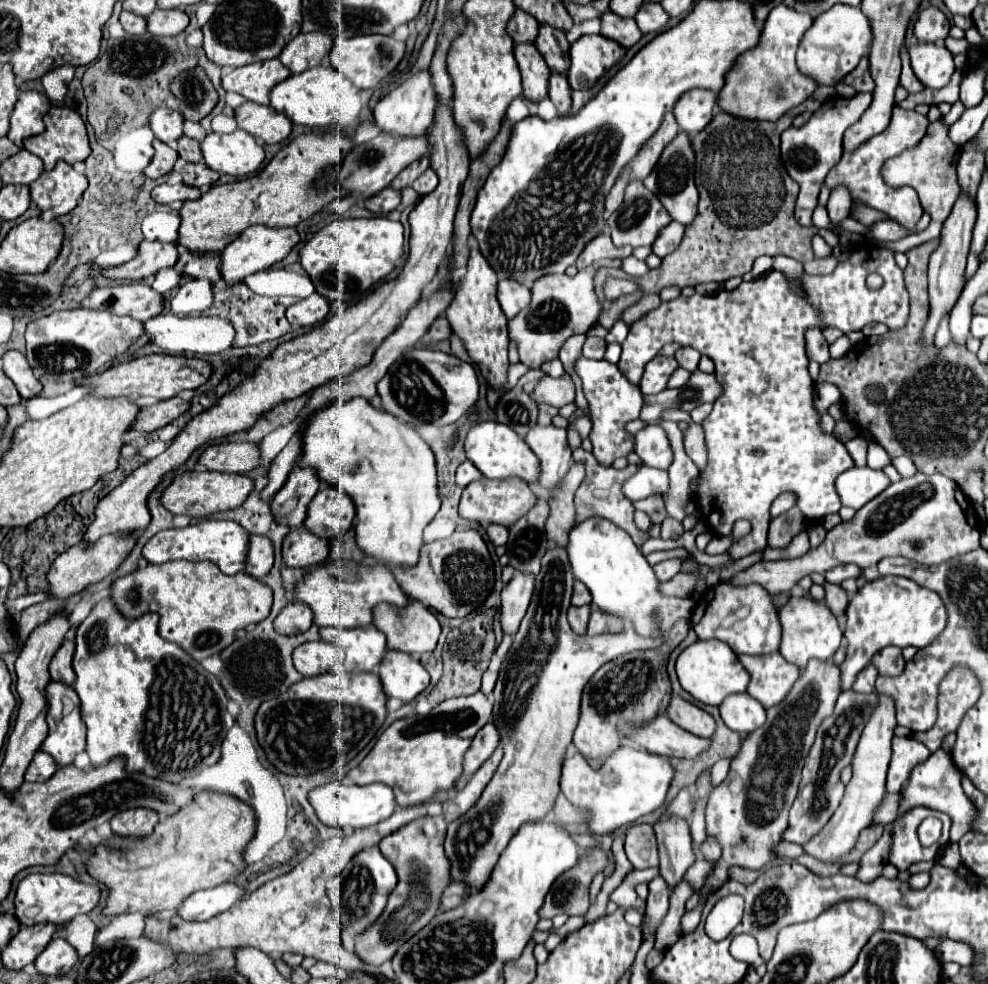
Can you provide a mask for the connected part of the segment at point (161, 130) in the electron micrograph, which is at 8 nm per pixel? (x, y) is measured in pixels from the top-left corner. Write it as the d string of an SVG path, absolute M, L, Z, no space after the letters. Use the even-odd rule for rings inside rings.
M166 106L162 108L156 108L152 114L150 114L150 128L154 132L154 136L166 144L174 144L184 132L184 118L180 112L176 110L170 110Z

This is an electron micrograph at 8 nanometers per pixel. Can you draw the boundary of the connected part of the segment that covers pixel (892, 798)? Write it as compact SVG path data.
M902 792L886 794L886 796L884 796L882 804L874 810L874 824L886 826L886 824L894 822L894 818L896 818L896 814L898 814L898 808L900 808L900 802L902 802L902 800L900 800L900 794L902 794Z

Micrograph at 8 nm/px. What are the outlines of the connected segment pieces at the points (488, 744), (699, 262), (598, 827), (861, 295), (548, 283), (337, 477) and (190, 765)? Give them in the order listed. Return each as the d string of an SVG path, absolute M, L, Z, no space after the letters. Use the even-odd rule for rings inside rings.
M488 722L478 736L472 740L470 748L466 750L466 762L464 762L464 772L458 780L458 784L446 792L438 792L434 800L428 800L426 804L416 804L408 808L398 808L390 820L384 820L382 824L374 824L370 828L360 828L348 832L342 839L332 838L322 842L320 846L314 848L314 852L302 860L298 866L294 866L288 874L270 880L268 884L260 886L256 892L250 896L242 898L234 908L228 912L222 912L220 916L214 916L206 922L186 922L180 916L172 916L170 920L160 920L158 916L148 916L146 918L146 930L144 936L154 938L156 942L168 944L170 948L178 948L180 952L210 952L216 948L238 948L238 946L254 946L266 954L284 954L284 952L294 952L302 956L312 956L316 960L320 958L330 958L330 952L334 952L334 944L342 944L340 938L340 924L330 918L330 910L320 902L326 896L326 882L328 878L339 874L348 862L358 854L362 848L376 846L384 836L396 832L398 828L410 824L412 820L428 816L426 806L430 802L446 802L452 798L452 794L464 784L480 766L482 762L496 750L498 746L498 732L492 722Z
M718 112L712 122L692 138L696 152L696 186L700 192L698 214L692 224L686 226L682 244L662 258L656 270L638 278L638 284L646 292L660 292L664 286L696 286L702 282L726 282L734 276L744 276L750 272L754 260L762 254L768 256L790 256L798 262L808 262L814 258L812 238L818 234L816 226L800 226L794 218L794 202L798 196L798 184L786 174L780 162L780 134L774 122L752 122L732 118Z
M620 746L614 756L606 758L600 770L592 770L586 758L578 752L568 756L562 764L560 790L576 810L586 810L590 814L586 826L592 834L608 834L660 808L672 776L674 770L666 758L654 756L636 746Z
M874 246L874 248L868 248L868 250L864 248L864 250L860 250L858 254L854 252L854 254L850 256L848 262L838 264L836 270L834 270L832 274L828 274L828 276L808 276L808 274L804 274L804 292L802 292L802 294L792 290L792 286L790 286L790 282L788 282L788 278L786 278L784 274L772 270L772 272L760 276L760 278L754 278L754 280L750 280L750 282L742 282L742 284L740 284L738 288L734 288L732 292L720 290L718 294L712 294L712 296L694 294L694 296L690 296L690 298L688 298L688 296L678 296L678 298L674 298L674 300L670 300L670 302L662 302L658 308L650 310L646 316L642 316L638 322L634 322L634 324L630 326L630 332L628 332L626 340L622 342L622 356L620 356L620 360L618 360L618 368L620 368L620 372L622 372L632 384L636 384L636 386L640 384L640 378L642 378L642 372L644 372L644 366L648 364L648 360L654 358L654 356L658 354L658 350L660 350L664 344L668 344L668 342L676 342L676 344L680 344L680 346L690 346L690 348L698 350L700 354L712 358L714 364L716 364L716 378L718 378L718 382L724 386L724 394L714 402L712 412L710 412L708 418L702 422L702 428L704 428L704 434L706 434L706 446L708 446L708 466L706 466L704 476L700 478L700 490L698 490L696 498L698 498L698 506L700 506L702 514L706 516L706 522L708 522L708 524L712 526L712 530L714 530L716 534L720 534L720 536L730 536L736 520L748 520L748 522L752 524L752 530L750 530L744 538L736 540L736 542L728 548L728 554L730 554L730 560L732 560L732 562L744 558L744 556L748 556L748 554L752 554L752 552L756 552L756 550L764 550L764 548L766 548L766 544L768 544L768 524L770 524L770 520L772 520L772 516L770 516L770 504L772 504L782 492L794 492L794 494L798 496L798 504L796 504L796 506L800 508L800 512L802 512L808 520L818 520L818 518L824 518L826 514L834 514L834 512L838 512L840 506L842 506L842 504L840 504L840 496L838 496L838 492L836 492L836 488L834 488L834 482L836 482L836 478L838 478L844 470L848 470L848 468L854 466L854 460L850 458L846 446L844 446L840 440L836 440L834 434L826 434L826 432L822 432L822 428L820 428L820 412L814 408L814 380L812 380L810 374L808 374L808 356L806 356L806 350L804 350L804 332L806 332L806 328L808 328L808 326L818 326L818 328L820 328L820 326L834 326L834 328L842 330L844 334L848 334L848 332L862 330L862 328L864 328L866 324L870 324L870 322L882 322L882 324L888 326L888 330L902 330L902 328L906 326L906 320L908 320L908 292L906 292L906 286L904 286L902 270L896 266L896 262L894 262L894 252L892 252L892 250ZM872 272L876 272L876 274L880 274L880 276L884 278L884 286L882 286L880 290L868 290L868 288L866 288L866 276L872 274ZM754 450L762 450L764 456L754 456Z
M600 260L590 264L588 268L580 270L574 278L562 276L542 276L542 280L534 282L532 286L532 300L530 304L518 312L512 320L508 320L508 336L516 342L520 362L528 368L540 368L544 362L558 358L562 344L574 334L586 334L600 316L600 302L594 294L594 272L602 266L620 268L620 260Z
M352 398L344 404L334 402L318 410L302 430L304 452L298 466L316 468L318 476L346 490L356 504L356 542L370 558L396 566L412 566L420 558L422 532L440 510L440 498L436 488L436 462L430 446L396 416L376 410L364 398Z
M104 598L78 626L74 672L74 690L80 696L82 718L88 726L86 752L92 766L124 758L128 772L176 784L182 778L200 774L220 758L222 740L236 722L226 710L228 696L220 686L220 680L206 672L198 662L192 666L192 656L158 634L158 614L144 614L138 620L126 620L116 610L112 598Z

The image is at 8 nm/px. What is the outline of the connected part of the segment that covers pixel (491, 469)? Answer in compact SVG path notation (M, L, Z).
M478 422L474 428L470 428L466 442L464 442L468 460L486 476L486 478L498 478L498 480L506 480L506 478L520 478L524 480L528 486L538 482L538 458L536 454L528 448L528 444L506 424L498 424L498 422Z

